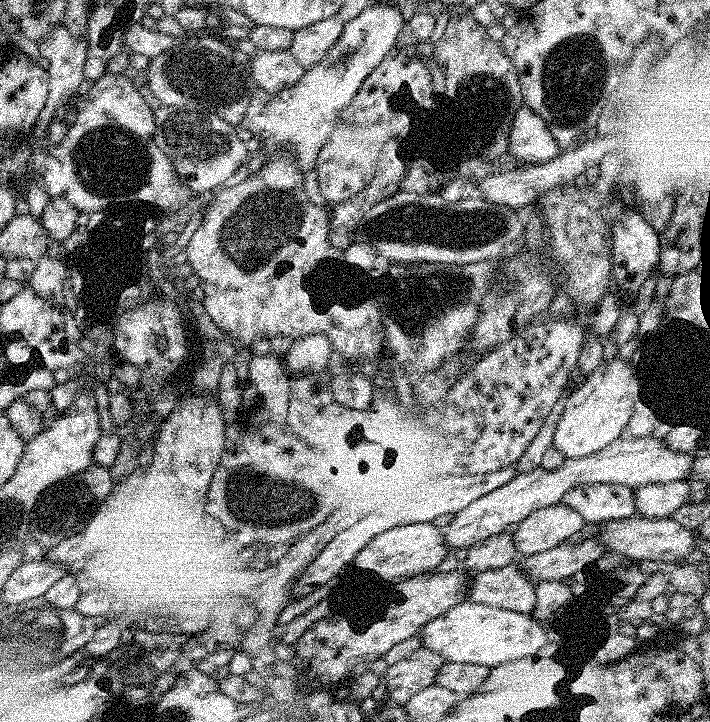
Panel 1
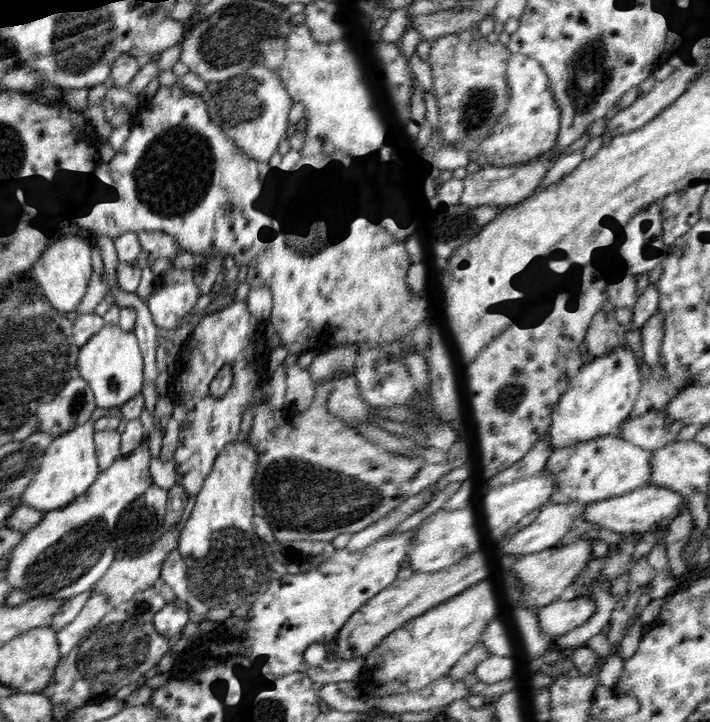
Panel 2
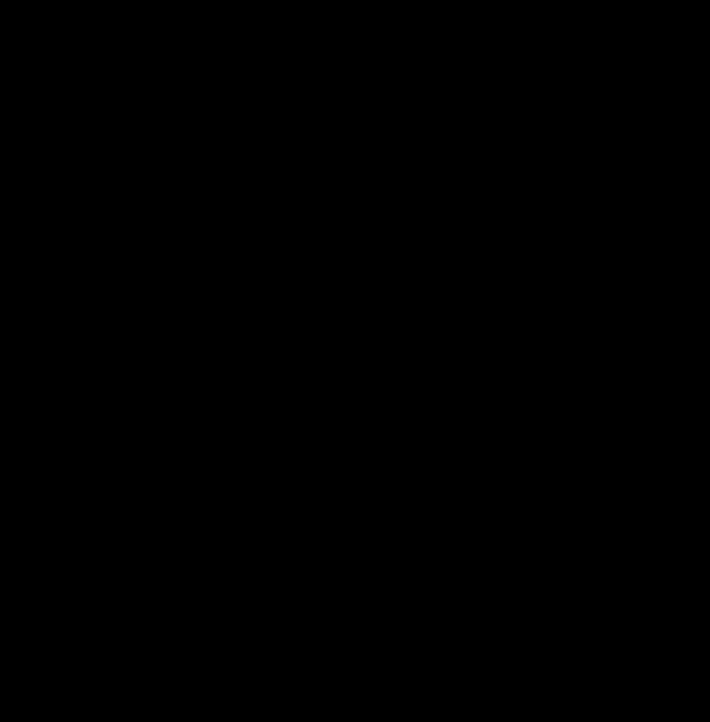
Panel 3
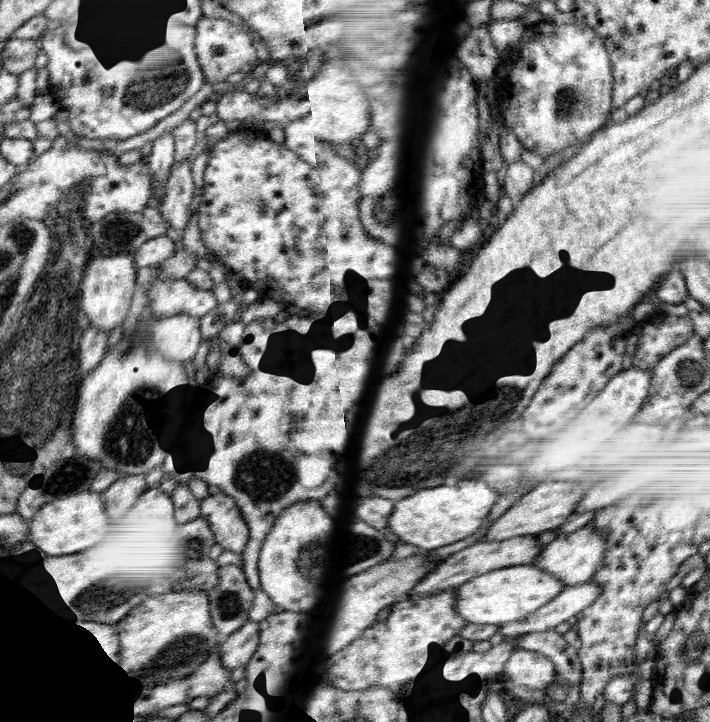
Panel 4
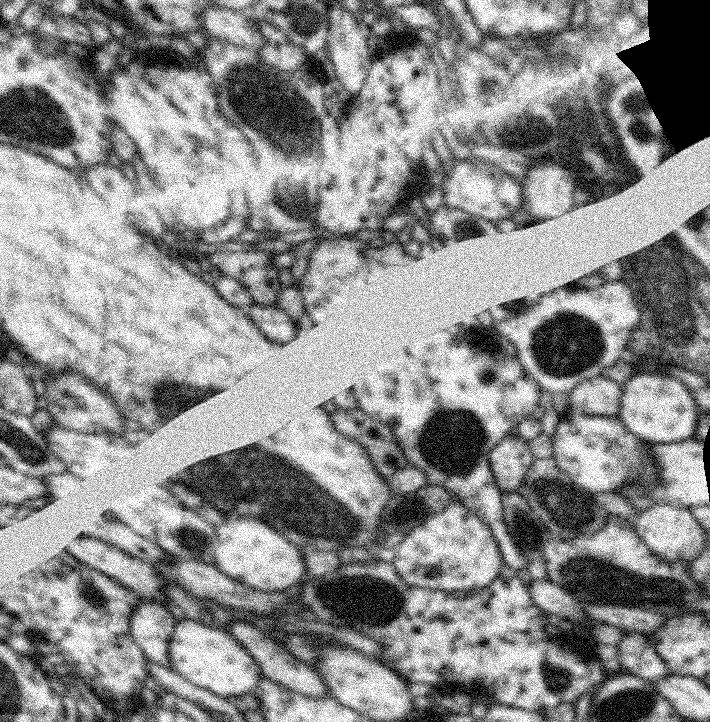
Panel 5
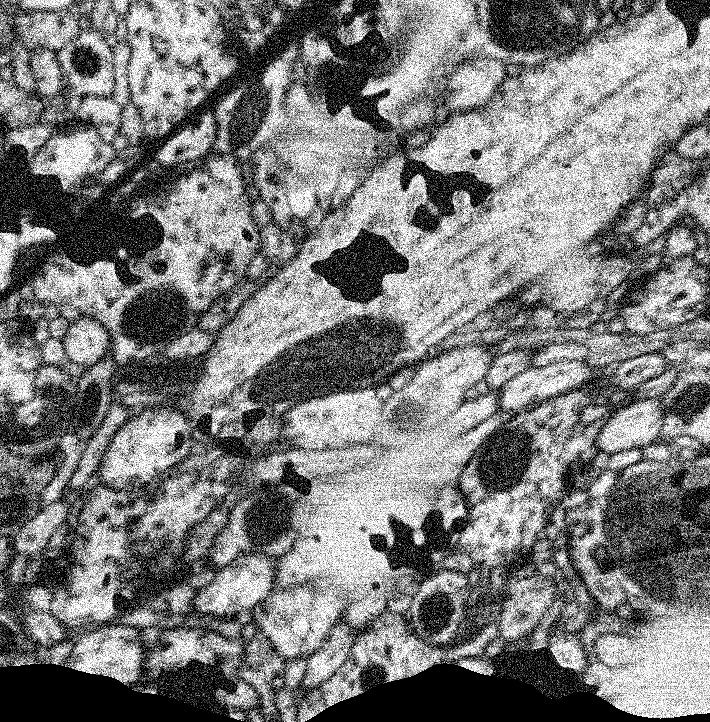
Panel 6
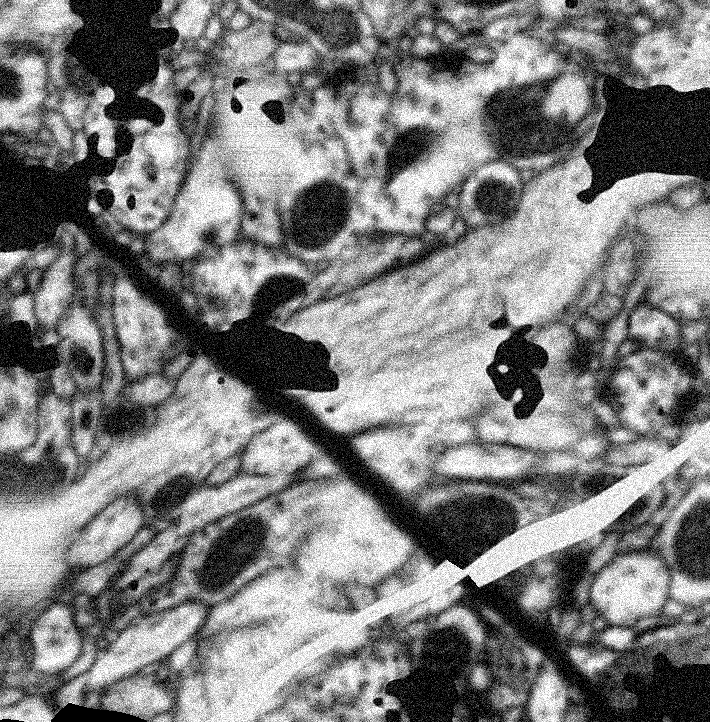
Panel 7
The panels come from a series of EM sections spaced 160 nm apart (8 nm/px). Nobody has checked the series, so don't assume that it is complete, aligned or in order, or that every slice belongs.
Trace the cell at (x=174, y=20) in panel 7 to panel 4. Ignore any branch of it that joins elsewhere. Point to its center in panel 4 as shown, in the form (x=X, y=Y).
(x=323, y=105)

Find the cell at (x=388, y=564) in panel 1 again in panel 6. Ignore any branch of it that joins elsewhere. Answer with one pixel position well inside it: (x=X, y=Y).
(x=348, y=418)

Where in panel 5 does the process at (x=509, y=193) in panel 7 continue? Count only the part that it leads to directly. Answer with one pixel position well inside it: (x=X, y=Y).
(x=111, y=186)

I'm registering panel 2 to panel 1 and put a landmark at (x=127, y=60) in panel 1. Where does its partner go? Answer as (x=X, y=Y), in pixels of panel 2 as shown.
(x=173, y=58)

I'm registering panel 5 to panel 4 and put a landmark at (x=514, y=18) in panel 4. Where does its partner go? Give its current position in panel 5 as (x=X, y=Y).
(x=57, y=31)

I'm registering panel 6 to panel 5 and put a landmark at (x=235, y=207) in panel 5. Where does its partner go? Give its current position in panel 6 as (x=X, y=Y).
(x=317, y=102)

